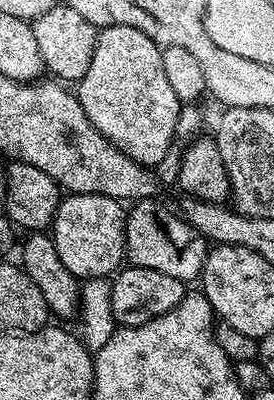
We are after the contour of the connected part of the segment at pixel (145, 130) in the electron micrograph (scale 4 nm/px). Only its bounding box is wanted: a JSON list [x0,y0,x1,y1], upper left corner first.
[77,26,180,168]

